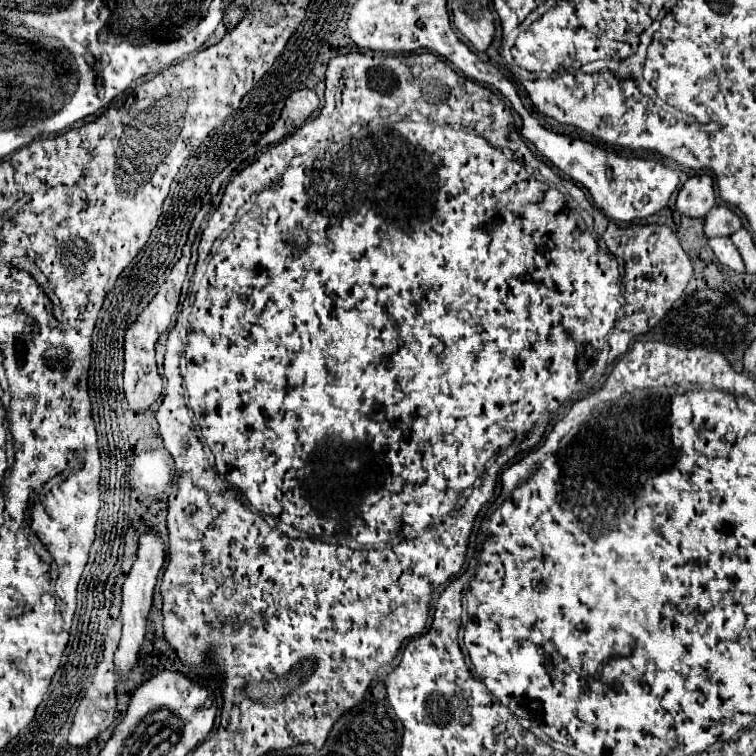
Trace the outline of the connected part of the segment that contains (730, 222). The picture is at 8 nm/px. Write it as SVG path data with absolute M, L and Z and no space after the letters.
M715 206L707 216L705 216L705 236L715 238L715 236L731 236L741 228L741 218L731 212L725 206Z

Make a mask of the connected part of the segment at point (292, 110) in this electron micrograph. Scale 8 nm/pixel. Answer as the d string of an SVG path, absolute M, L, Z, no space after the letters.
M313 90L293 92L285 102L279 120L263 136L263 146L275 144L275 142L283 140L287 134L295 132L317 108L319 108L319 98L317 98L317 94Z

